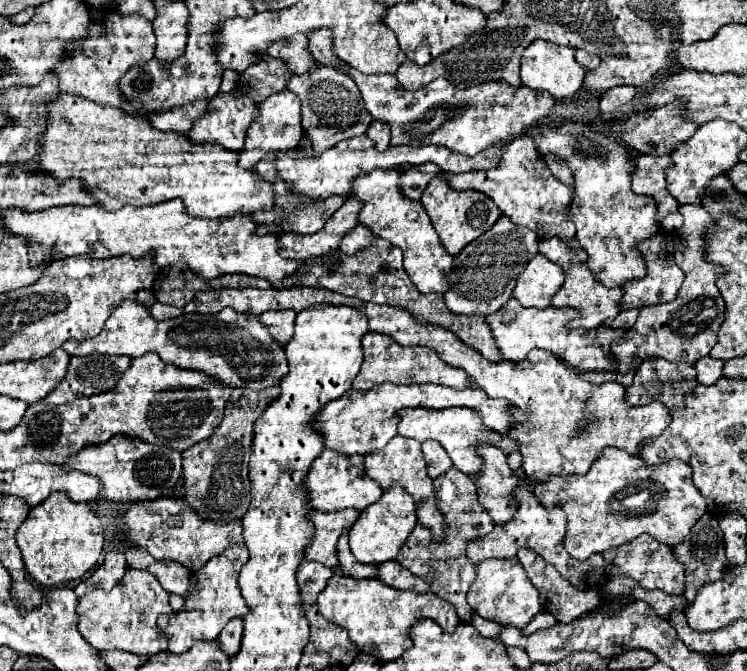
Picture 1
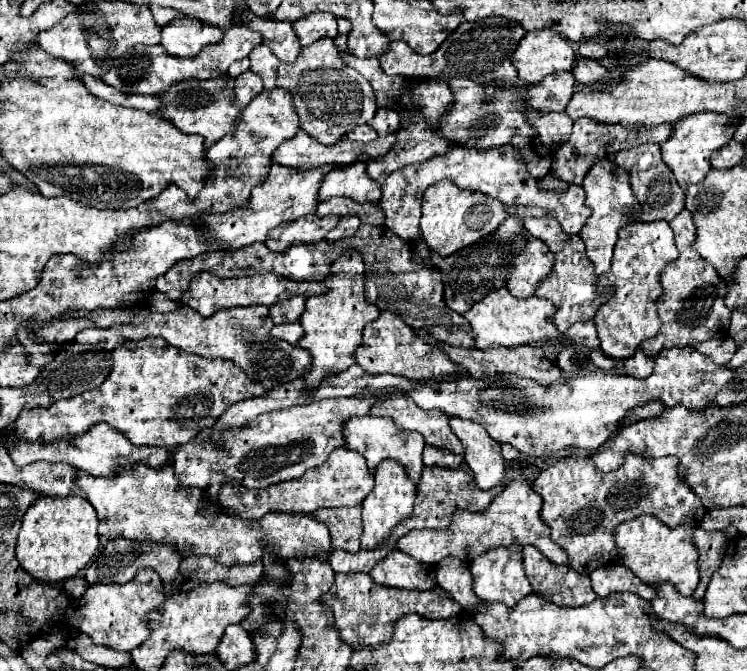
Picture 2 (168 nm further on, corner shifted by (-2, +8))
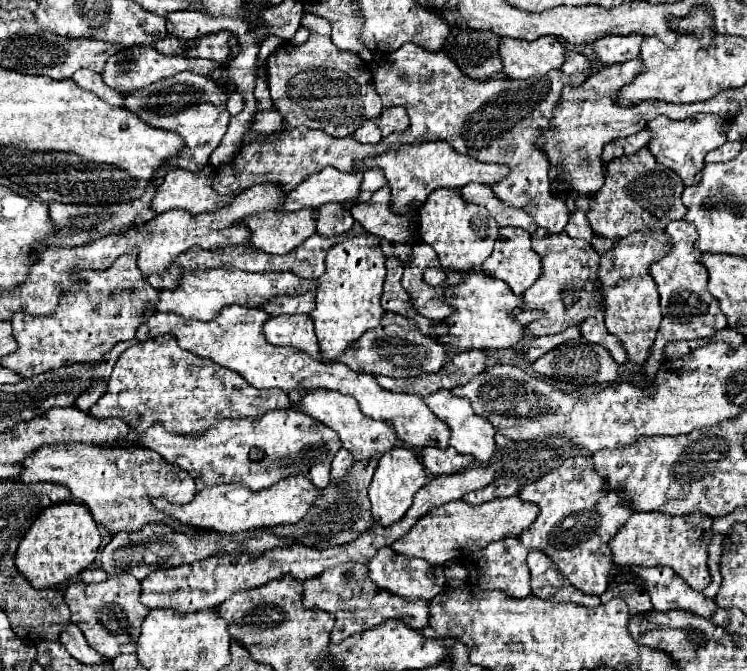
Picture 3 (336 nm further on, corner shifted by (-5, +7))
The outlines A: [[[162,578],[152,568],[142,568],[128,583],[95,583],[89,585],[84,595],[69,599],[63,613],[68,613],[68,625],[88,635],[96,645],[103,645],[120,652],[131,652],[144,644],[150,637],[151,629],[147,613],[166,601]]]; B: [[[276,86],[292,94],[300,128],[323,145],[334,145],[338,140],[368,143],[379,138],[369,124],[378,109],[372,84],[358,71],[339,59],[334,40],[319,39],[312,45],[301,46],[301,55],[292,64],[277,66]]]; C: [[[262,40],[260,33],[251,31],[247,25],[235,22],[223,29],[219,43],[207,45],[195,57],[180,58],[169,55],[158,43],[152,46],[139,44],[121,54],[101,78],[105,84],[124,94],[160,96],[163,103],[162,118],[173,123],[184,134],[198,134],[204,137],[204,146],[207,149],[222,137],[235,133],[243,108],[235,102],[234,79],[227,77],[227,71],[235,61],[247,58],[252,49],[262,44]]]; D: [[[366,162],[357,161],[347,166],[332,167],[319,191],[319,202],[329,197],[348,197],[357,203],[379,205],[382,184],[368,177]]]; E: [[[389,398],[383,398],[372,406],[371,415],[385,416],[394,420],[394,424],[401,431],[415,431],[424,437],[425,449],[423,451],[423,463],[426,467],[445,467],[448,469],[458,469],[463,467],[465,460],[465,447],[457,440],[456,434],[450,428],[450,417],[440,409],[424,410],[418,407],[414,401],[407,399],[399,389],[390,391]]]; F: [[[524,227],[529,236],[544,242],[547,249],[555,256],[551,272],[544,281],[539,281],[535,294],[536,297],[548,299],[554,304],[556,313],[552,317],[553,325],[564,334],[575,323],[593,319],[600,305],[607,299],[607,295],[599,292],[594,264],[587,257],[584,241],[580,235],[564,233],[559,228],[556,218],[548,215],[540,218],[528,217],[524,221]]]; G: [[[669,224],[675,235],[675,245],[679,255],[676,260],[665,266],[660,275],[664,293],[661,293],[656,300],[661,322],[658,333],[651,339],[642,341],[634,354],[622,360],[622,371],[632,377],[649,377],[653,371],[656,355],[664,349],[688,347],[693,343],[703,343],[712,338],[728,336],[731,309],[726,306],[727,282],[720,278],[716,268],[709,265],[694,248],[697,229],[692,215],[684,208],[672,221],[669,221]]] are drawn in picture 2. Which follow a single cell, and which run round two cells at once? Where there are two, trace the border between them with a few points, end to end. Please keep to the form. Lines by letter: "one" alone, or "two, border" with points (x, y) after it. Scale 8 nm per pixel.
A: one
B: two, border (368, 124), (357, 125), (344, 138)
C: two, border (226, 77), (207, 80), (193, 78), (181, 80), (158, 95)
D: one
E: two, border (427, 444), (447, 448), (462, 456)
F: one
G: one

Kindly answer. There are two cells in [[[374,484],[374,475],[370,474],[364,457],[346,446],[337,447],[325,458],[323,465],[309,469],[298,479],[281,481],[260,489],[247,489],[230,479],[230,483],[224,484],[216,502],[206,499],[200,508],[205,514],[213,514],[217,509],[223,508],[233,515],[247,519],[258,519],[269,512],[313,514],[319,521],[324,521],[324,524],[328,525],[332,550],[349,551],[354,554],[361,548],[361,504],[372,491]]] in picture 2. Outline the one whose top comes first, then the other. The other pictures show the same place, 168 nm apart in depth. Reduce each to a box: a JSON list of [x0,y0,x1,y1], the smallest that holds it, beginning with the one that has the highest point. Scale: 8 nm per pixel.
[[200,447,375,519],[315,505,363,553]]

